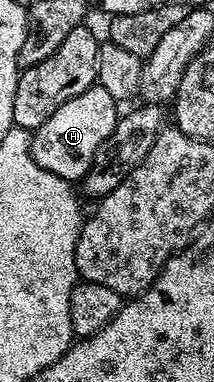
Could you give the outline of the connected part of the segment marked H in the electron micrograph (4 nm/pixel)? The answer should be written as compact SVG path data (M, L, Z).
M99 86L82 90L82 94L78 94L78 98L70 98L70 102L62 102L62 106L58 106L58 110L54 110L54 114L50 114L50 118L32 132L34 162L63 180L83 181L98 150L114 130L118 119L116 108L118 101L110 98L110 93Z

